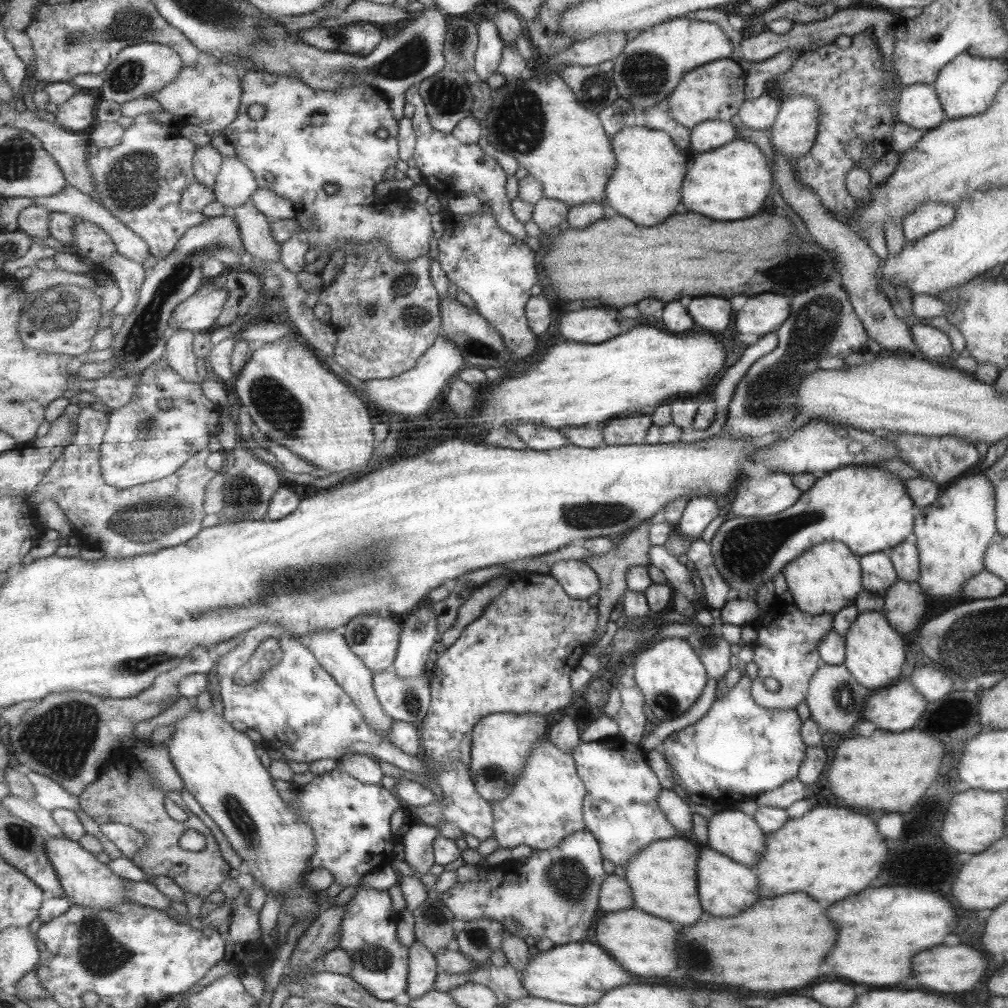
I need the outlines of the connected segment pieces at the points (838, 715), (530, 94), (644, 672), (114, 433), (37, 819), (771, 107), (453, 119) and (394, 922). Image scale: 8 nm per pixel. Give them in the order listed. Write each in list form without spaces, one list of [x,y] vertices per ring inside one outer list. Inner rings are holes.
[[[822,662],[810,679],[807,705],[812,719],[820,725],[822,732],[848,732],[858,722],[858,718],[863,716],[864,705],[870,694],[872,690],[859,683],[843,664],[830,665]]]
[[[544,72],[533,78],[510,81],[502,89],[495,90],[494,98],[494,109],[485,124],[490,128],[489,142],[498,150],[515,157],[520,166],[542,180],[546,197],[563,200],[571,207],[607,198],[608,181],[618,166],[611,138],[607,136],[598,113],[590,111],[580,102],[576,91],[560,76],[560,72]]]
[[[664,637],[652,647],[642,651],[636,657],[631,672],[644,694],[645,704],[650,706],[660,720],[672,719],[688,711],[702,695],[709,679],[698,653],[690,646],[687,639],[680,637]]]
[[[166,356],[156,361],[147,368],[130,404],[110,413],[110,428],[102,445],[107,484],[124,490],[163,480],[178,472],[220,434],[225,407],[212,402],[198,382],[188,382]],[[166,398],[172,400],[173,406],[164,410],[160,402]]]
[[[14,793],[8,795],[5,799],[1,800],[1,803],[6,808],[12,808],[12,814],[28,820],[38,826],[47,830],[54,837],[68,837],[66,830],[56,822],[54,812],[44,808],[38,801],[34,799],[26,799],[14,795]]]
[[[763,94],[756,99],[744,101],[738,114],[742,123],[746,124],[748,128],[768,131],[776,121],[780,105],[780,100]]]
[[[450,67],[440,75],[421,84],[421,93],[428,105],[434,128],[441,132],[454,133],[459,124],[472,116],[475,92],[465,74]]]
[[[364,885],[347,906],[348,913],[342,923],[340,947],[346,948],[353,957],[351,976],[381,1000],[394,1001],[400,994],[408,993],[411,948],[404,945],[398,936],[402,912],[396,910],[390,890]]]

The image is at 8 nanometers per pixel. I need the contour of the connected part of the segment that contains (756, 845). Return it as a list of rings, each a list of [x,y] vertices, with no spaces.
[[[729,805],[722,807],[718,813],[714,813],[712,817],[707,819],[709,839],[706,846],[720,852],[720,854],[730,857],[737,863],[756,866],[760,860],[760,852],[764,852],[764,842],[766,842],[766,833],[762,832],[762,828],[758,826],[758,822],[754,820],[752,815],[748,815],[742,811],[735,810]]]

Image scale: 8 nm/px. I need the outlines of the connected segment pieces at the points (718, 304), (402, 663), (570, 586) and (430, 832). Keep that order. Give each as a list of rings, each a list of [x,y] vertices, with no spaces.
[[[716,296],[694,298],[686,306],[686,310],[703,330],[720,332],[720,330],[726,330],[728,324],[732,324],[733,321],[734,312],[732,312],[730,300],[722,300]]]
[[[431,603],[420,606],[408,614],[403,624],[403,638],[400,652],[395,662],[402,677],[418,677],[427,670],[434,644],[440,643],[439,614]]]
[[[581,560],[558,561],[550,571],[566,587],[568,594],[586,601],[600,590],[600,580],[596,572]]]
[[[420,822],[405,830],[401,843],[406,848],[406,861],[419,878],[432,872],[432,867],[438,863],[435,842],[439,836],[439,827]]]

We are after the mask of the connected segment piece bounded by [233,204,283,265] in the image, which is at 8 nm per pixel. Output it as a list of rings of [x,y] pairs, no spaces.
[[[242,205],[233,210],[238,226],[242,228],[242,236],[246,242],[248,253],[264,259],[266,263],[283,261],[283,244],[274,236],[273,220],[264,214],[256,205]]]

